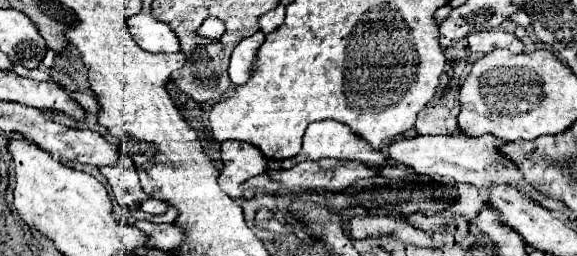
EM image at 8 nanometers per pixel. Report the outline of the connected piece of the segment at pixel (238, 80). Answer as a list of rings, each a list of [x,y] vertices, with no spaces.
[[[256,32],[250,38],[244,38],[232,52],[230,58],[230,80],[234,86],[244,84],[244,80],[248,78],[248,64],[252,64],[252,60],[256,60],[256,52],[260,48],[260,44],[264,42],[266,34],[264,32]]]

